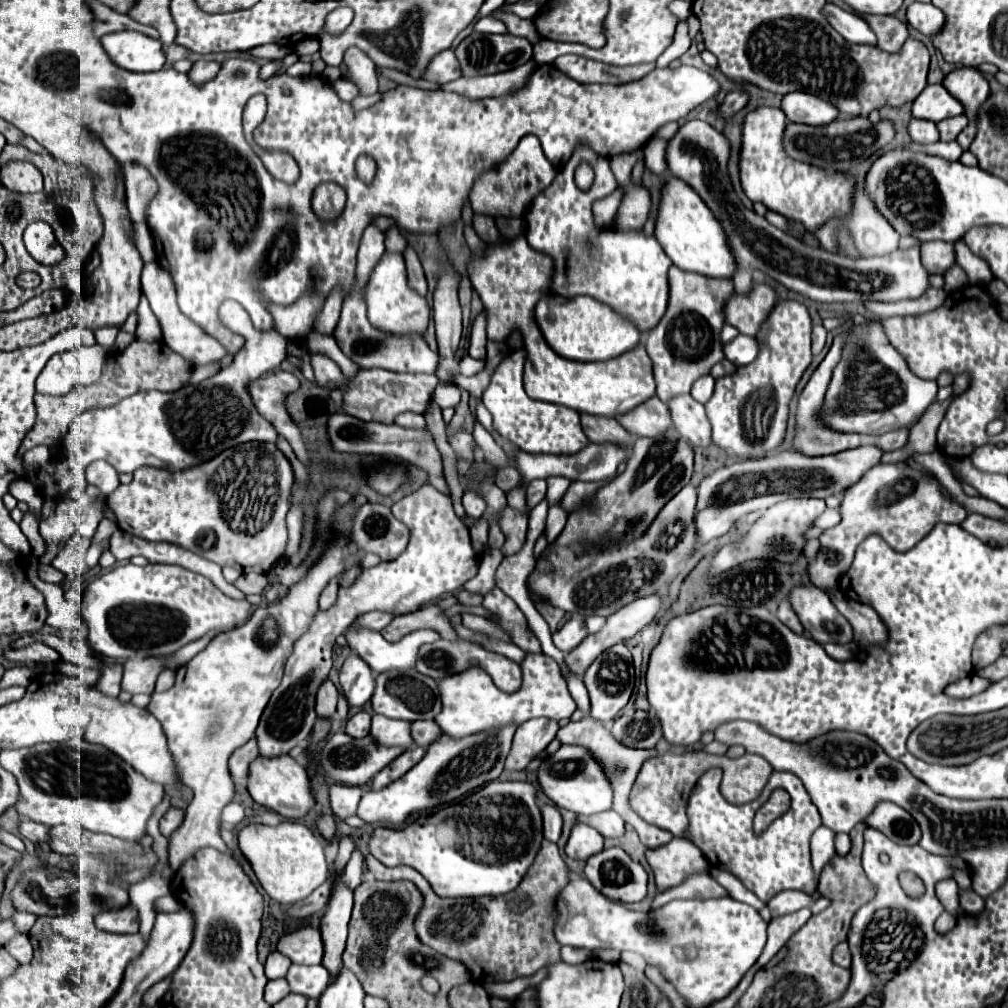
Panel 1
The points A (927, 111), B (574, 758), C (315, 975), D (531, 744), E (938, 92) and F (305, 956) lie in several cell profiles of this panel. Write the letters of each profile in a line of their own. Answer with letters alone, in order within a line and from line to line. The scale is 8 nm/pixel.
A E
B
C
D
F

